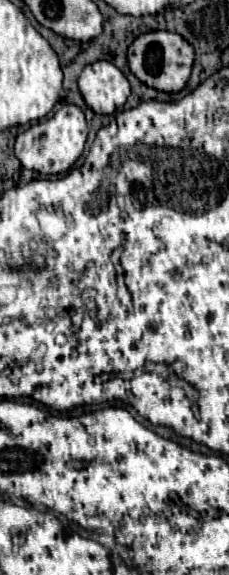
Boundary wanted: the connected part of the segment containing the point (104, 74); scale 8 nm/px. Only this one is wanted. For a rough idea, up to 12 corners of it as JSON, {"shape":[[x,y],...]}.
{"shape":[[110,61],[86,65],[78,87],[86,105],[112,115],[130,95]]}

